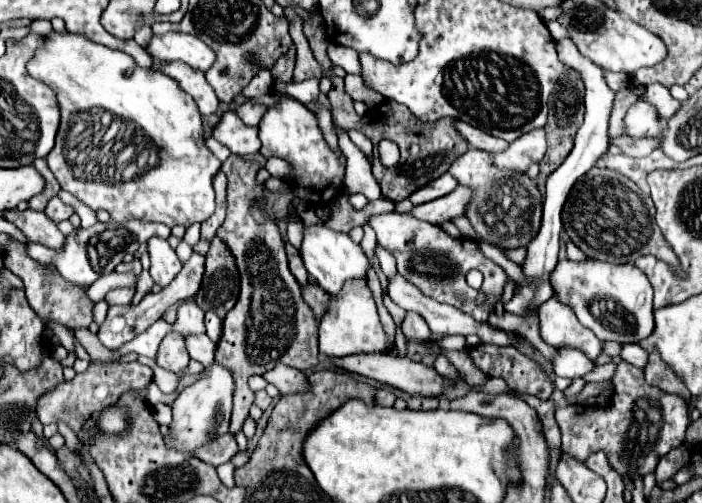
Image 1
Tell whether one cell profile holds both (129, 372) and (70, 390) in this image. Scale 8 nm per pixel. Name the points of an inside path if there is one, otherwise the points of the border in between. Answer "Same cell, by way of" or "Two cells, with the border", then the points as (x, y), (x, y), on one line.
Same cell, by way of (119, 371)

